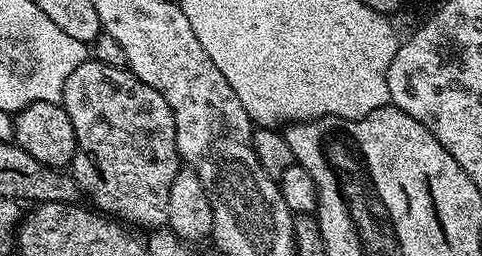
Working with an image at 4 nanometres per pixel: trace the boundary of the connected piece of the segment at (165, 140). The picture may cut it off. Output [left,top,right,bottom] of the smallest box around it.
[62,59,182,231]

